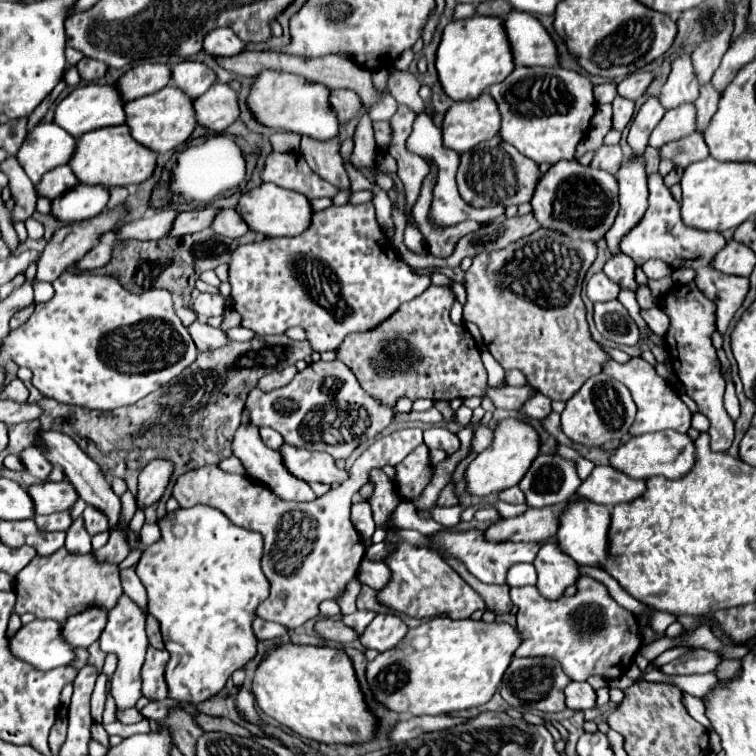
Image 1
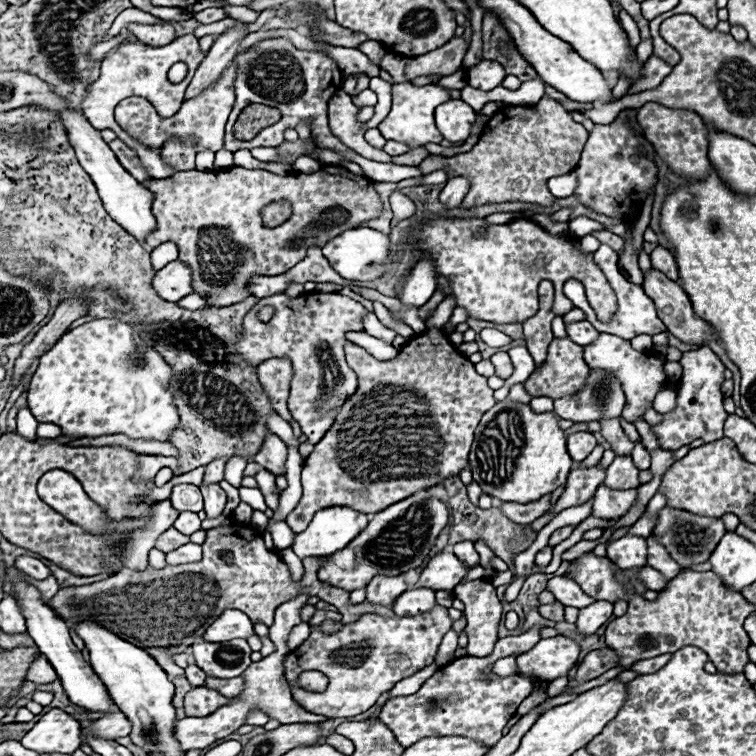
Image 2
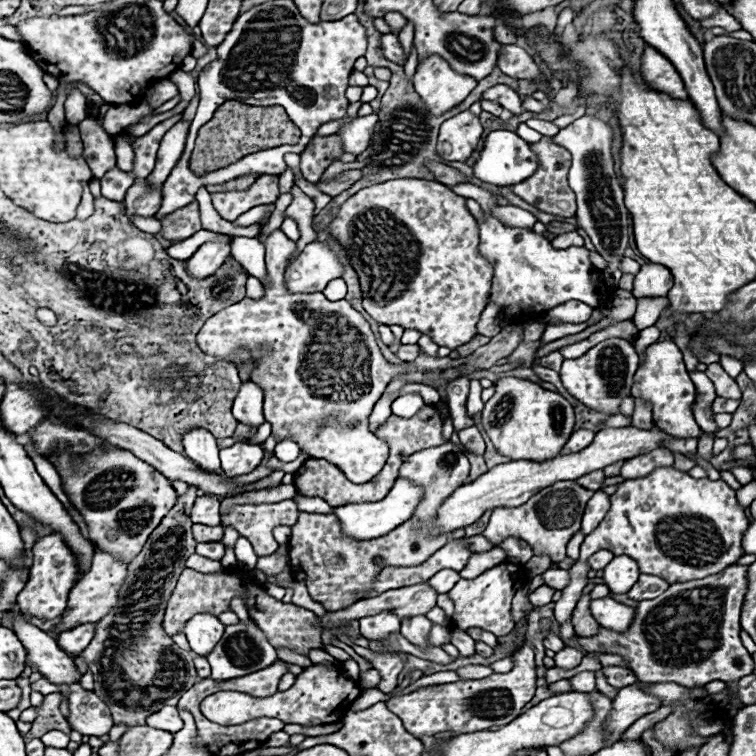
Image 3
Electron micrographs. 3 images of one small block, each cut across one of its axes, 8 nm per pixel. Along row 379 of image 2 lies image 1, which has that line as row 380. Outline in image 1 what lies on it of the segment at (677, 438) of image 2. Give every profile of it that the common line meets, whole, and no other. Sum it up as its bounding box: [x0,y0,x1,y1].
[660,284,734,452]

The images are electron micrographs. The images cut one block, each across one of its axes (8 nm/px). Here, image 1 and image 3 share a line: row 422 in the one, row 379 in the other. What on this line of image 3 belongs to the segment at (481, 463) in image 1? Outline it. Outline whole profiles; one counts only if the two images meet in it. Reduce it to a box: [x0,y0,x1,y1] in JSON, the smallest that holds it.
[482,376,574,462]

